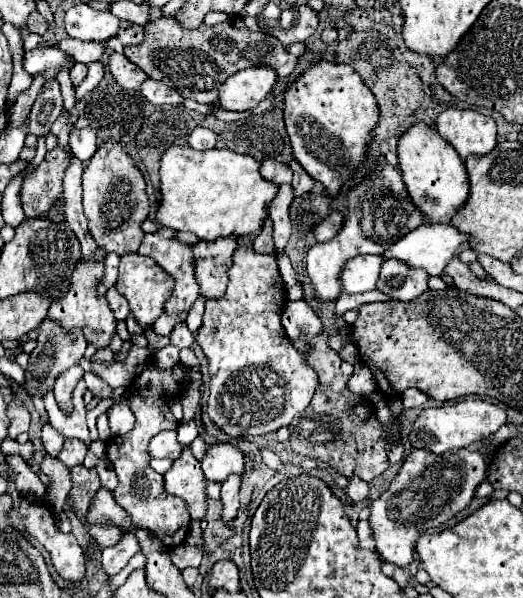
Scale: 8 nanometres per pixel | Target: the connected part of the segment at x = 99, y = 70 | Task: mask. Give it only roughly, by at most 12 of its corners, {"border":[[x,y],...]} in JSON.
{"border":[[101,61],[89,63],[89,73],[75,89],[75,99],[83,99],[105,75]]}

